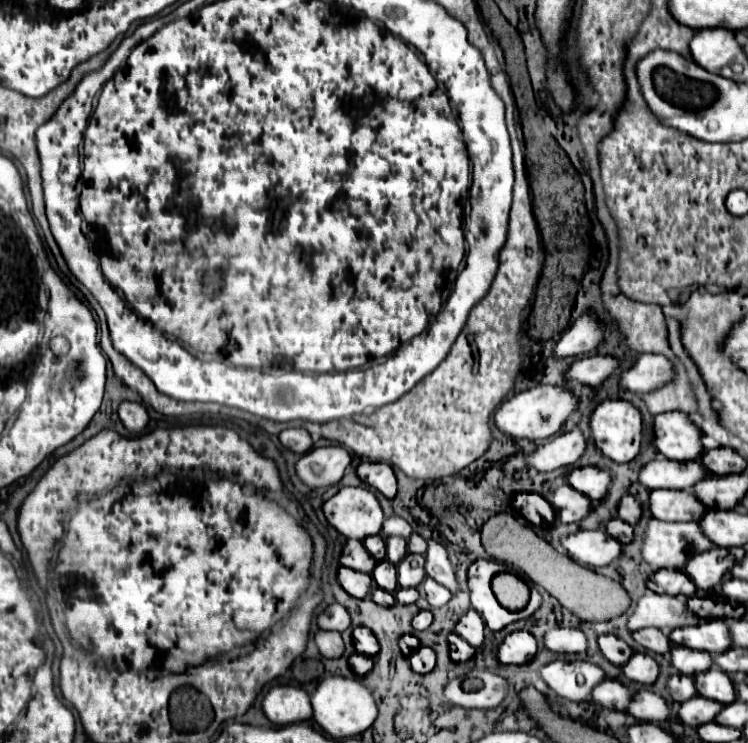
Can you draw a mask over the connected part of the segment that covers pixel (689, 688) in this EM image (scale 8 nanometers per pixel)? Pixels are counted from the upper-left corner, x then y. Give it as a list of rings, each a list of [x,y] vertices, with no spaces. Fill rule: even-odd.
[[[682,673],[672,675],[670,681],[668,681],[668,687],[670,687],[672,699],[678,701],[678,703],[684,703],[684,701],[696,697],[696,693],[698,693],[698,691],[696,691],[696,681],[694,681],[694,677],[682,675]]]

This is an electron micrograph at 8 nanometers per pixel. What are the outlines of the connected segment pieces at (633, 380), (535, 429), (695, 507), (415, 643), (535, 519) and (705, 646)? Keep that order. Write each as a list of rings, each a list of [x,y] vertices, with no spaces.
[[[640,355],[636,363],[622,373],[622,385],[638,395],[652,393],[656,387],[664,387],[666,383],[672,383],[676,371],[668,357],[664,355]]]
[[[538,385],[528,391],[516,393],[512,399],[504,401],[494,415],[494,423],[506,435],[518,439],[532,439],[532,441],[548,439],[562,429],[562,425],[574,415],[576,407],[578,407],[578,395],[572,389],[558,385]]]
[[[654,489],[650,493],[650,511],[660,521],[700,521],[708,507],[690,491]]]
[[[404,635],[402,639],[400,639],[400,649],[402,649],[402,653],[408,657],[412,651],[416,651],[420,647],[420,639],[416,637],[416,635]]]
[[[516,493],[512,505],[534,527],[546,529],[546,527],[552,527],[556,521],[554,507],[538,493]]]
[[[702,621],[696,627],[674,629],[670,633],[674,645],[684,645],[690,649],[700,649],[708,653],[728,651],[732,643],[732,635],[728,631],[728,621]]]

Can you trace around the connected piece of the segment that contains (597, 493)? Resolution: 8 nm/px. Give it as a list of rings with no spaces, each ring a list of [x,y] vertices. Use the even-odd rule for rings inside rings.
[[[580,467],[580,469],[574,469],[570,475],[568,475],[568,483],[588,495],[590,499],[594,501],[600,501],[608,495],[608,487],[610,487],[610,473],[600,469],[600,467]]]

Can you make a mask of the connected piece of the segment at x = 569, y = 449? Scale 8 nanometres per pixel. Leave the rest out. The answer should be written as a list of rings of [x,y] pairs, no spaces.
[[[574,429],[554,437],[550,443],[536,449],[528,457],[528,463],[538,471],[554,471],[560,467],[574,465],[584,455],[584,451],[586,451],[586,439],[580,429]]]

